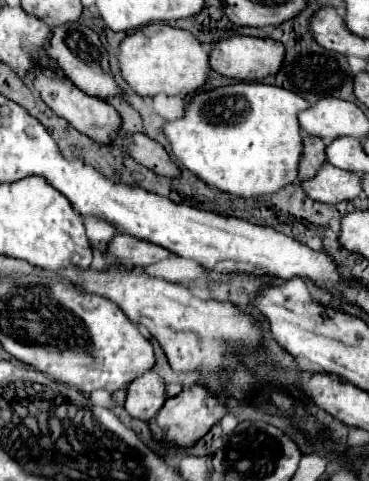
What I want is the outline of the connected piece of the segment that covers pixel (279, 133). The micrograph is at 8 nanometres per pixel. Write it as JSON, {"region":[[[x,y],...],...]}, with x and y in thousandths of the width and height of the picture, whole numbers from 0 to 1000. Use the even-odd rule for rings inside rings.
{"region":[[[640,173],[569,189],[531,189],[499,239],[455,252],[439,272],[488,343],[596,397],[688,410],[786,385],[808,364],[813,260],[808,231],[840,214],[780,185],[715,173]]]}

